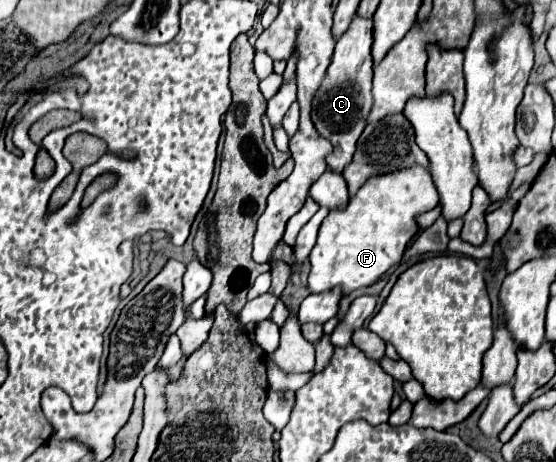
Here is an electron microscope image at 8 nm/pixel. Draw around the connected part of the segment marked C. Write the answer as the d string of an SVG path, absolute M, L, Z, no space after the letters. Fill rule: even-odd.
M356 17L352 19L348 31L336 41L332 63L326 71L324 81L320 83L312 99L312 123L316 131L332 143L332 153L328 153L326 163L334 173L342 173L344 167L352 161L356 141L366 127L366 117L372 109L372 41L374 25L372 19Z

